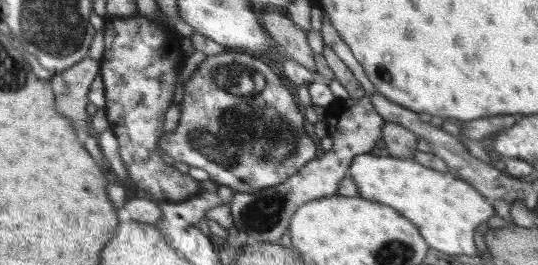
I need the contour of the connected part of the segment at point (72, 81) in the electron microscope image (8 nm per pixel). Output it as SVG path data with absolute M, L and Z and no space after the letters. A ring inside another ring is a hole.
M86 57L81 63L74 64L68 71L53 75L49 80L58 102L58 112L66 112L70 120L74 120L74 128L84 130L90 134L90 115L86 114L88 106L88 93L93 80L101 73L100 60ZM88 120L88 122L86 122ZM88 124L88 128L86 128Z

